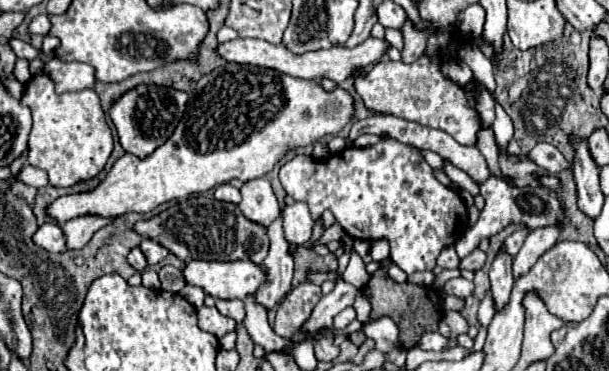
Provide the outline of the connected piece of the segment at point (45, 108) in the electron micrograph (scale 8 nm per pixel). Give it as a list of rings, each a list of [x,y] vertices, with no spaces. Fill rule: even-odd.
[[[37,73],[25,83],[21,103],[33,113],[33,129],[29,135],[27,161],[49,175],[49,185],[71,187],[75,183],[95,179],[113,151],[113,135],[105,119],[101,101],[93,89],[57,93],[47,73]]]

